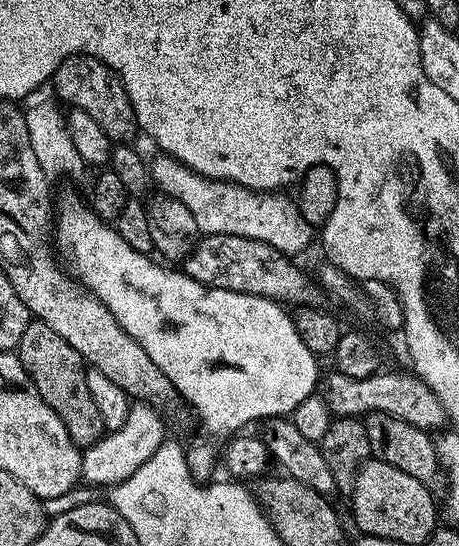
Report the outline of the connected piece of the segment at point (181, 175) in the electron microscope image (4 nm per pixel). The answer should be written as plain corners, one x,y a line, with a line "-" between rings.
158,153
155,156
154,163
152,159
148,170
157,190
161,194
176,197
180,205
188,208
202,235
248,237
252,241
270,245
287,257
300,254
309,245
310,238
313,235
315,238
315,228
301,216
293,198
285,199
285,194
282,193
249,191
246,187
227,183
225,179
206,179
175,161
171,155

